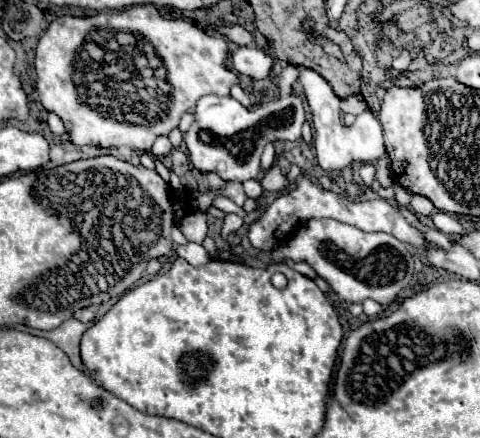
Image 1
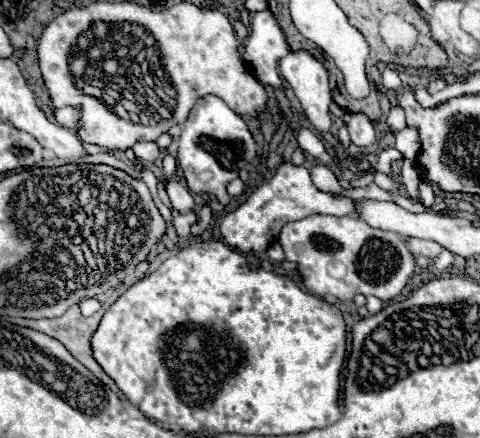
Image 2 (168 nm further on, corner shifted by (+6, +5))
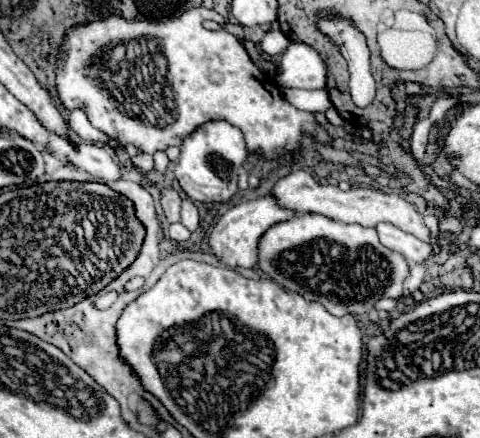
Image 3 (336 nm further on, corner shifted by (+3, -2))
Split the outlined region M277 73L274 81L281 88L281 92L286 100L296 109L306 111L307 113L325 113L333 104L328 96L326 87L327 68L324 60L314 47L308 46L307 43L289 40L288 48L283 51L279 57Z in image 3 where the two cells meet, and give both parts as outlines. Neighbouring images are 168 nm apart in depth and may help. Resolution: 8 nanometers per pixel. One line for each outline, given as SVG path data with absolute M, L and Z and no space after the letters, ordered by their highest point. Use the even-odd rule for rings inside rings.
M289 40L288 48L279 57L274 81L279 87L319 90L326 87L327 68L314 47Z
M280 88L286 100L300 111L313 114L325 113L333 106L326 88L319 90Z

